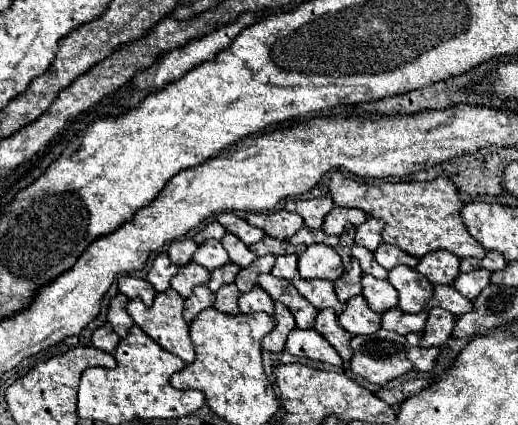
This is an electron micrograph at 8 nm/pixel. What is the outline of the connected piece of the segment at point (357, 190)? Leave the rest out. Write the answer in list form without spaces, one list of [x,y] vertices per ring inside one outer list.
[[[337,170],[331,178],[329,192],[335,206],[353,206],[363,210],[367,216],[385,220],[383,242],[395,244],[415,258],[423,258],[425,254],[435,250],[449,250],[459,258],[475,256],[479,260],[485,258],[487,254],[481,248],[481,244],[475,238],[471,238],[463,222],[459,220],[463,202],[459,200],[457,188],[453,186],[453,182],[449,182],[449,178],[441,176],[427,184],[419,184],[419,182],[365,184],[365,182],[347,178],[343,176],[343,172]]]

